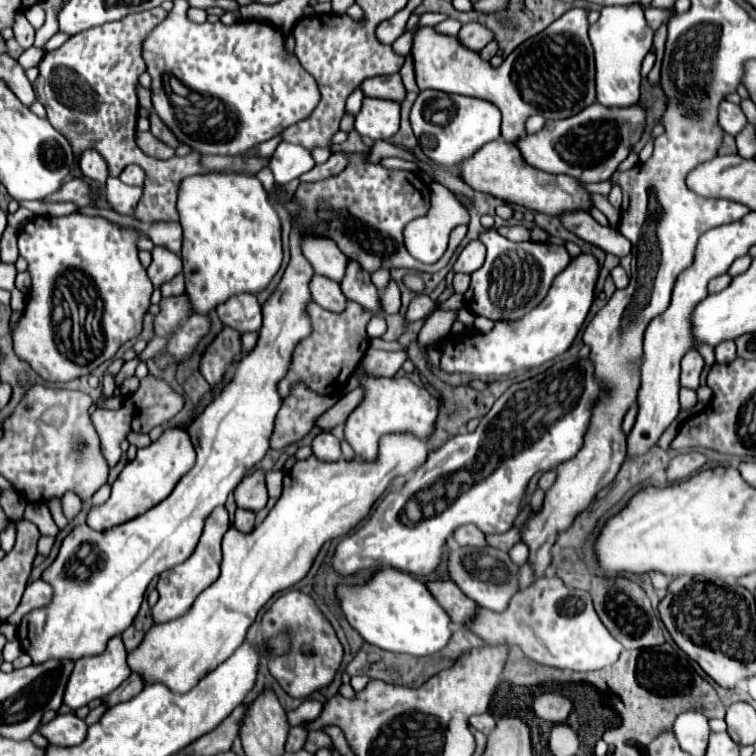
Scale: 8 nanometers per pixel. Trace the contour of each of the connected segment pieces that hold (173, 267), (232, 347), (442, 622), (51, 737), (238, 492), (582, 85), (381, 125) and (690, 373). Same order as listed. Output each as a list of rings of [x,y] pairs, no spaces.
[[[156,246],[152,250],[152,264],[148,266],[148,278],[152,280],[154,288],[160,288],[164,282],[170,282],[180,272],[182,272],[180,256],[162,246]]]
[[[224,326],[216,334],[216,338],[208,344],[200,358],[200,372],[210,386],[216,386],[224,378],[224,372],[236,364],[240,350],[242,350],[240,334],[234,328]]]
[[[382,568],[364,584],[338,584],[336,598],[348,624],[366,642],[388,652],[428,656],[442,650],[452,636],[450,618],[430,590],[418,578],[402,570]]]
[[[58,714],[48,724],[40,724],[38,732],[54,746],[76,746],[86,738],[88,726],[74,714]]]
[[[254,470],[246,474],[246,480],[242,480],[242,484],[238,484],[238,488],[234,490],[234,498],[240,508],[250,508],[258,512],[266,506],[268,494],[266,494],[264,476],[266,476],[264,470]]]
[[[568,10],[554,26],[548,26],[538,36],[522,42],[498,68],[490,62],[482,60],[478,52],[470,52],[458,44],[456,36],[446,36],[436,32],[432,26],[418,26],[412,38],[412,60],[414,60],[414,74],[416,84],[420,90],[442,90],[448,94],[464,94],[482,100],[490,100],[502,112],[502,138],[506,142],[514,142],[522,138],[524,120],[532,114],[540,114],[544,118],[566,118],[578,114],[582,108],[596,102],[594,90],[594,54],[592,44],[588,40],[588,10]]]
[[[364,98],[354,126],[362,136],[372,140],[386,140],[400,128],[400,104],[390,100]]]
[[[690,350],[682,358],[682,378],[680,378],[680,384],[688,386],[688,388],[698,388],[698,378],[700,378],[702,368],[704,368],[704,358],[696,350]]]

